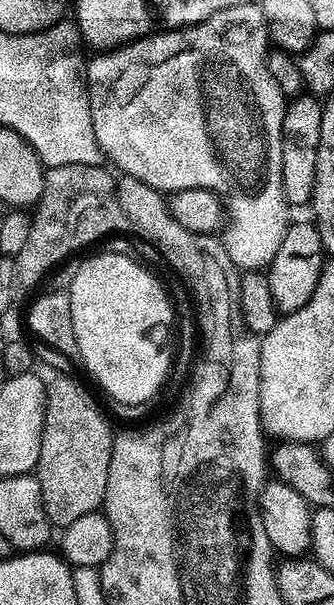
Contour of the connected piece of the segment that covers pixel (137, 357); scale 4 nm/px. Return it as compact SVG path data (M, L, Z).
M103 251L99 255L91 255L79 268L75 271L75 276L71 279L71 287L66 288L69 297L69 305L73 313L73 333L77 333L77 349L79 350L78 358L83 359L83 363L87 366L87 371L93 378L99 382L98 390L102 394L111 391L111 395L119 395L119 399L127 399L127 403L145 402L150 404L152 398L159 390L165 387L168 382L168 371L171 368L172 348L170 346L163 347L167 343L167 326L169 328L173 323L172 300L169 298L168 292L163 292L163 287L154 279L152 272L142 263L136 261L129 256L118 256L117 253L109 253Z

